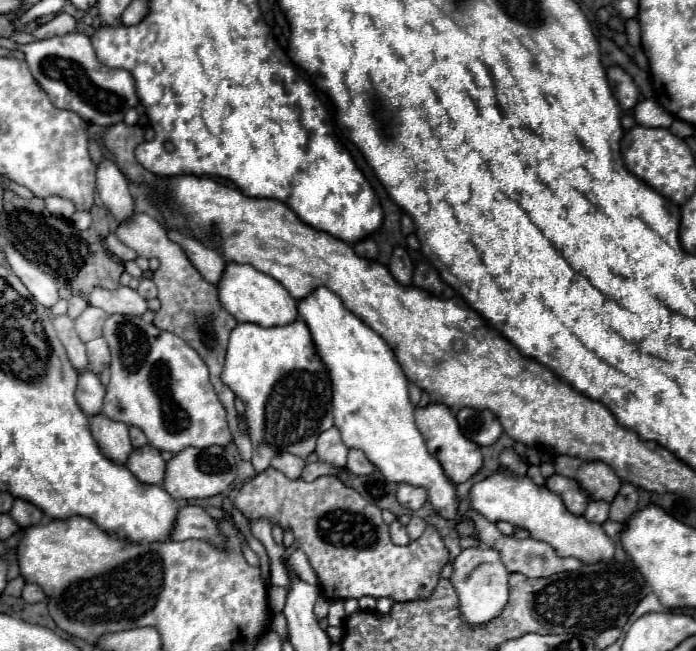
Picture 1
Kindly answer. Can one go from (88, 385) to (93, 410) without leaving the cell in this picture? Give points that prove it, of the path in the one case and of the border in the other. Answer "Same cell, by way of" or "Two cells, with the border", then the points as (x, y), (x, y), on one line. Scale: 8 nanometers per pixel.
Same cell, by way of (98, 395)

